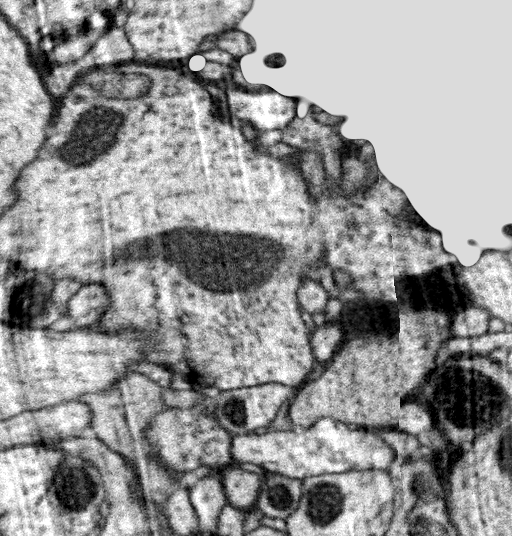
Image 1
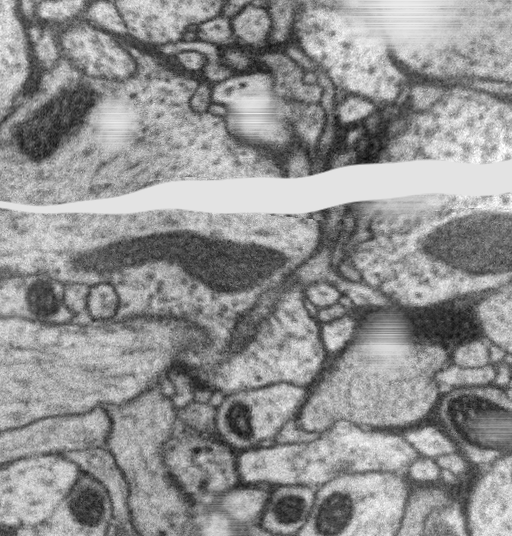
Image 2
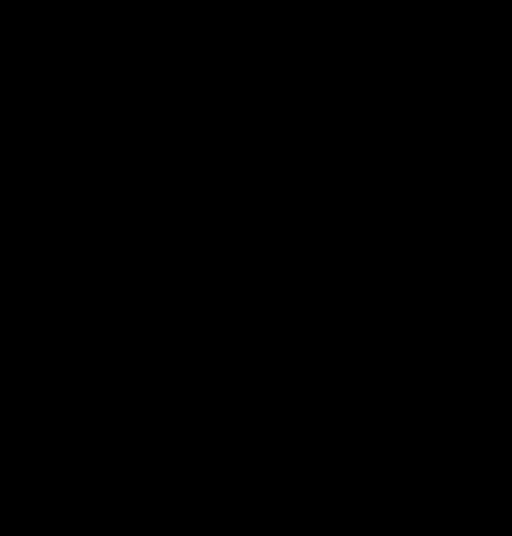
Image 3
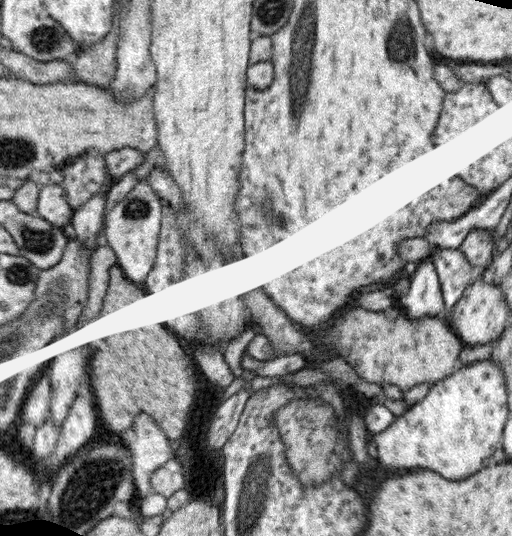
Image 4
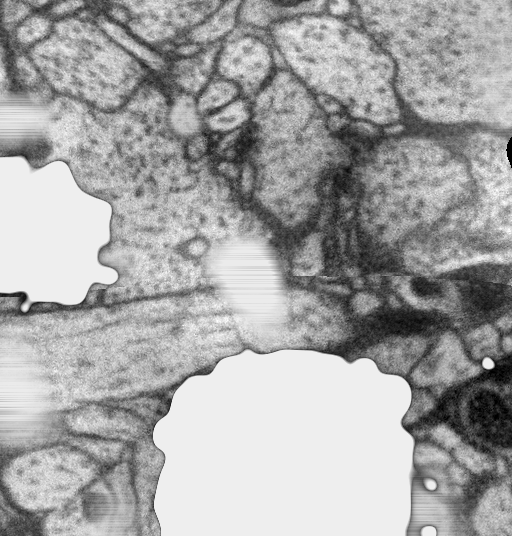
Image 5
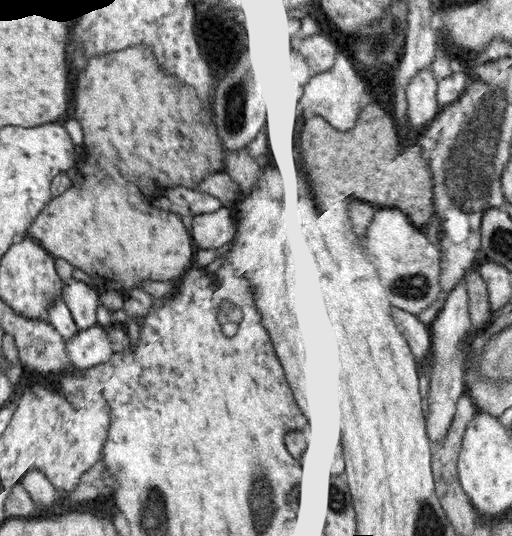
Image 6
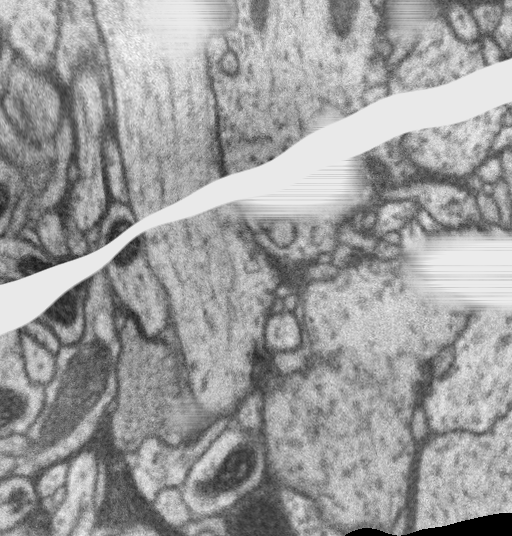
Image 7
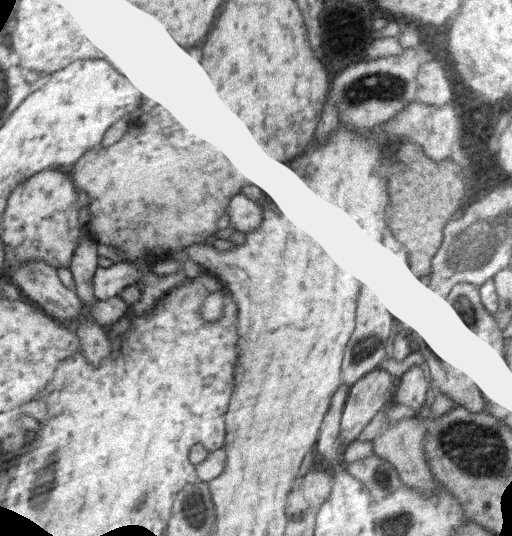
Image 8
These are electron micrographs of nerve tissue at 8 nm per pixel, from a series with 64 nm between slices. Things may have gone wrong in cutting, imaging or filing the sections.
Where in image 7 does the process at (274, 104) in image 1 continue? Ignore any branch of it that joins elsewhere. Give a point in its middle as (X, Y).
(414, 241)

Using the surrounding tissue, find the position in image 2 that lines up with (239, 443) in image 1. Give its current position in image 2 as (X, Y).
(246, 460)

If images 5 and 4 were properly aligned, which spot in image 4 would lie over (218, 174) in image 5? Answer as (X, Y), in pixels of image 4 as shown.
(371, 271)

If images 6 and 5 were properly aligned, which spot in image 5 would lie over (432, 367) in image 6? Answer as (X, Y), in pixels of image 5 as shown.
(153, 412)

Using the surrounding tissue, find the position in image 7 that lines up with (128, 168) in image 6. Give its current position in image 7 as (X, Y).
(367, 388)

